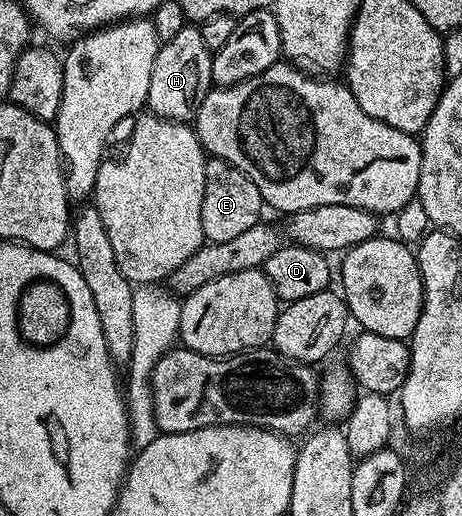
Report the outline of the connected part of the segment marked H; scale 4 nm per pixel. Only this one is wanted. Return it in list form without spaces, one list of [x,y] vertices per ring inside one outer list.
[[[187,24],[172,40],[160,43],[155,56],[155,68],[151,68],[151,88],[147,88],[148,113],[157,114],[160,118],[166,118],[172,122],[192,123],[197,117],[199,104],[213,86],[212,63],[213,51],[207,48],[207,44],[203,44],[203,36],[196,25]]]

